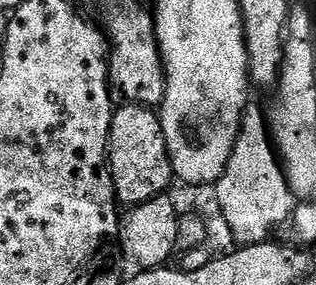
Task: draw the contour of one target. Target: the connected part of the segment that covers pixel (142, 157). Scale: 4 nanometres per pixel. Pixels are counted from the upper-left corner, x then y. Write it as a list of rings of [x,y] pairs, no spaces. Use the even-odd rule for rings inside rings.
[[[123,104],[113,110],[110,118],[108,164],[114,181],[115,194],[123,206],[143,205],[154,197],[163,196],[174,177],[174,169],[166,155],[159,114],[144,105]],[[122,108],[122,109],[118,109]]]

